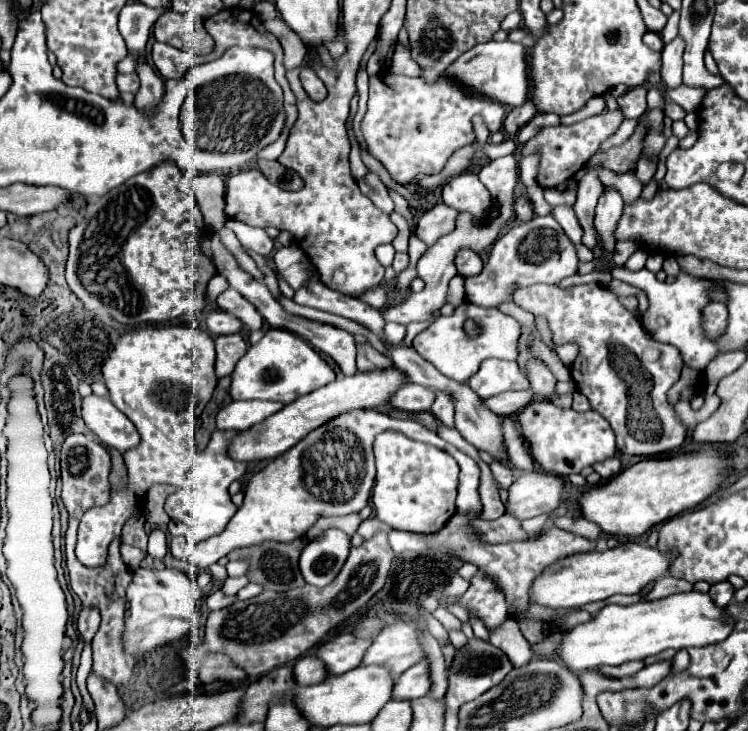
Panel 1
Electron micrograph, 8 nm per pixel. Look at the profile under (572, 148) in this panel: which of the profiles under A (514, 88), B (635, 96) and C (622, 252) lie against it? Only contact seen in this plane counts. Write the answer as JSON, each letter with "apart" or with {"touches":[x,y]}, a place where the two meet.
{"A":"apart","B":{"touches":[622,112]},"C":"apart"}

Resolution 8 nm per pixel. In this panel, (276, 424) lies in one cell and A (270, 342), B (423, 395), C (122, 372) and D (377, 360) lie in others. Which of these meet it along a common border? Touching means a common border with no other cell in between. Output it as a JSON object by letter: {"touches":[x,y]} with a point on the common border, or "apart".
{"A":{"touches":[309,392]},"B":{"touches":[396,392]},"C":{"touches":[231,456]},"D":{"touches":[375,368]}}

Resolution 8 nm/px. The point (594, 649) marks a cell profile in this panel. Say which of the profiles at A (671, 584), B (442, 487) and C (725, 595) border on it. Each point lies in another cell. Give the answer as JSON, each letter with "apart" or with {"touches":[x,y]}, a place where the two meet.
{"A":{"touches":[669,594]},"B":"apart","C":{"touches":[714,601]}}

